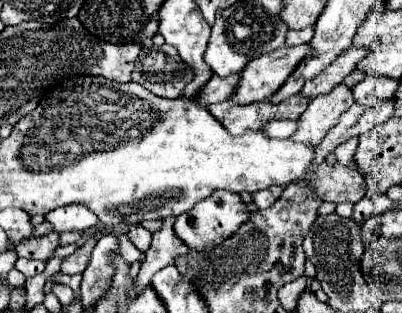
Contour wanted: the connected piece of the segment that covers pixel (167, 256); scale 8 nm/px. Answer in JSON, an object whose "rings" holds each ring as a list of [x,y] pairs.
{"rings":[[[167,217],[163,221],[163,227],[153,233],[153,241],[151,241],[151,247],[149,251],[145,253],[145,261],[141,265],[141,271],[135,279],[135,289],[129,291],[129,295],[133,297],[139,289],[145,289],[149,283],[151,283],[151,277],[171,265],[175,261],[175,257],[181,257],[185,251],[189,251],[189,247],[179,239],[175,237],[175,231],[173,231],[173,223],[175,223],[175,217]]]}

